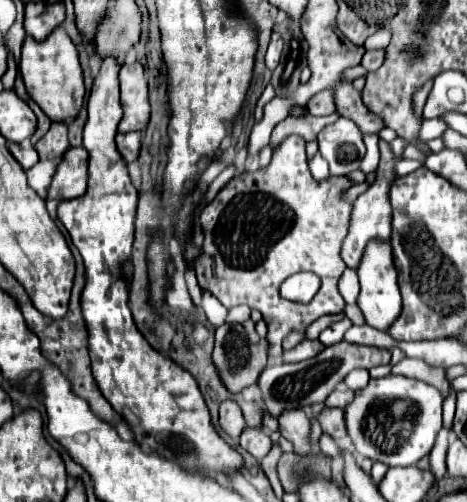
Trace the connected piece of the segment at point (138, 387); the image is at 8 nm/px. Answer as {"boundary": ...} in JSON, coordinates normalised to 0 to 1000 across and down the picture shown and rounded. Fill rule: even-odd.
{"boundary":[[[227,112],[227,120],[218,124],[218,135],[210,143],[210,151],[201,155],[201,171],[197,171],[197,183],[193,183],[193,195],[188,195],[188,239],[184,239],[184,251],[180,251],[180,295],[193,303],[193,351],[188,351],[188,378],[184,378],[184,390],[171,390],[171,394],[158,394],[158,398],[141,398],[141,402],[128,402],[124,410],[124,434],[133,438],[133,446],[141,450],[150,474],[154,474],[154,486],[167,494],[167,502],[176,506],[176,518],[180,518],[180,530],[184,530],[184,570],[176,578],[176,625],[180,625],[180,637],[184,637],[184,657],[188,657],[188,701],[193,701],[193,725],[197,725],[197,749],[218,781],[218,789],[240,805],[240,813],[274,841],[278,857],[287,861],[287,876],[308,892],[308,884],[317,884],[317,892],[330,900],[330,904],[343,904],[343,908],[355,908],[364,916],[381,916],[394,932],[415,932],[420,940],[433,940],[433,944],[445,944],[450,940],[467,940],[475,932],[488,932],[488,936],[505,936],[514,932],[518,924],[518,908],[497,896],[475,873],[471,865],[463,861],[463,853],[454,849],[450,841],[450,821],[437,805],[437,793],[424,777],[424,765],[420,757],[394,737],[385,733],[381,725],[373,725],[364,713],[338,705],[330,693],[321,693],[321,685],[313,685],[308,669],[296,661],[291,645],[287,645],[287,633],[278,625],[278,614],[274,614],[274,562],[270,562],[270,546],[266,546],[266,526],[278,518],[278,506],[283,506],[283,482],[287,482],[287,430],[291,430],[291,406],[296,406],[296,382],[278,359],[278,347],[274,347],[274,335],[270,335],[270,319],[257,311],[253,295],[248,295],[248,263],[253,263],[253,247],[261,239],[261,203],[257,203],[257,159],[253,159],[253,143],[257,143],[257,124],[248,112]]]}

